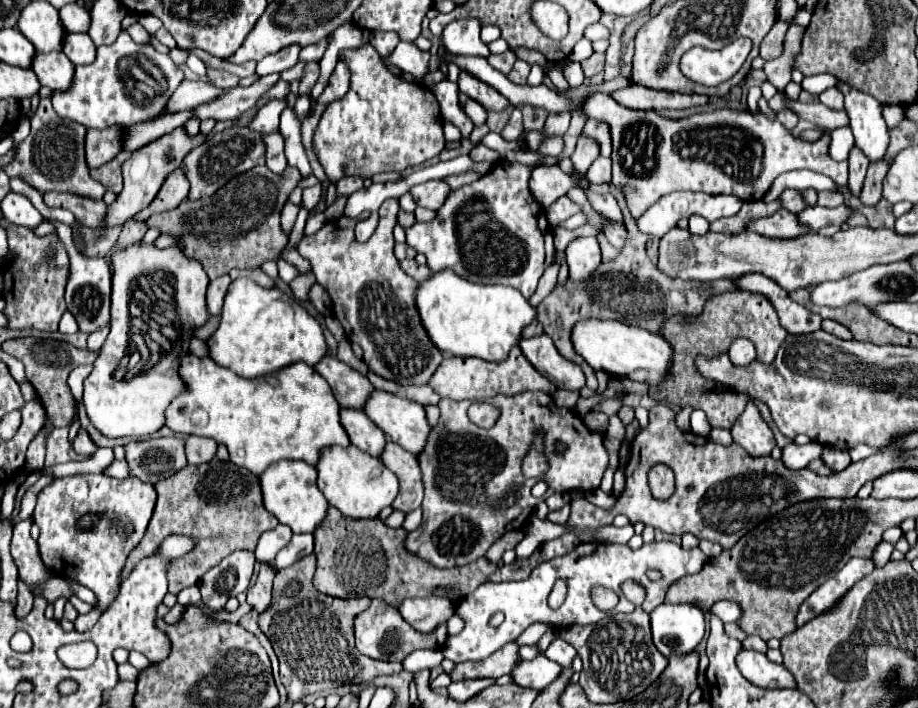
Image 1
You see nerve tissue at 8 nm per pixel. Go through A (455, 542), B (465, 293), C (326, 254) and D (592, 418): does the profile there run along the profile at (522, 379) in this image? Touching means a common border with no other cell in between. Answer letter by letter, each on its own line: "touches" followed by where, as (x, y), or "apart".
A: touches (519, 393)
B: touches (482, 359)
C: touches (435, 369)
D: apart

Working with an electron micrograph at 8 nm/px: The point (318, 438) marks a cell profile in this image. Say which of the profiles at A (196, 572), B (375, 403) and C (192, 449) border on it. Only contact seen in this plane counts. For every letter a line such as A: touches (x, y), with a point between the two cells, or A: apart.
A: touches (244, 467)
B: apart
C: touches (203, 436)

